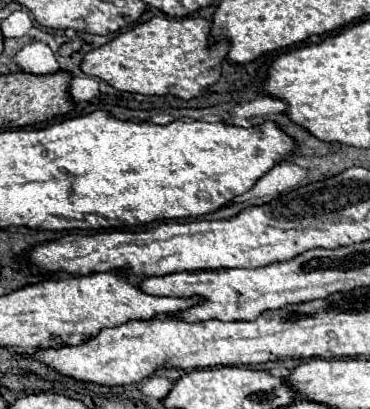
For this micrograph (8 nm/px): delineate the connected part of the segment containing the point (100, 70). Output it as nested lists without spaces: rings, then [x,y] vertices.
[[[152,17],[150,21],[120,33],[110,43],[86,53],[80,69],[118,91],[194,99],[220,79],[220,63],[228,53],[228,41],[206,47],[210,25],[210,21],[200,17]]]

